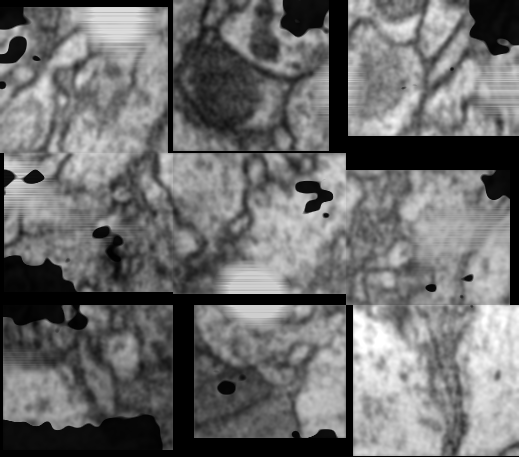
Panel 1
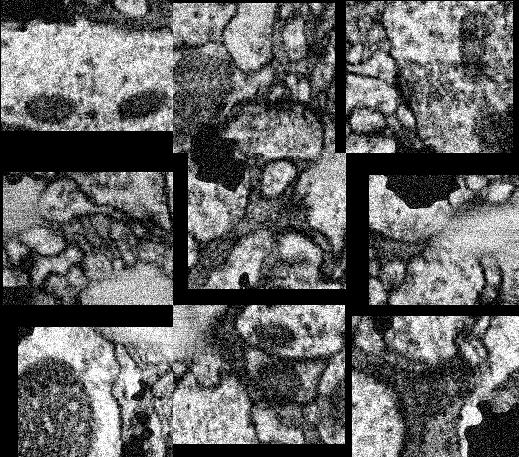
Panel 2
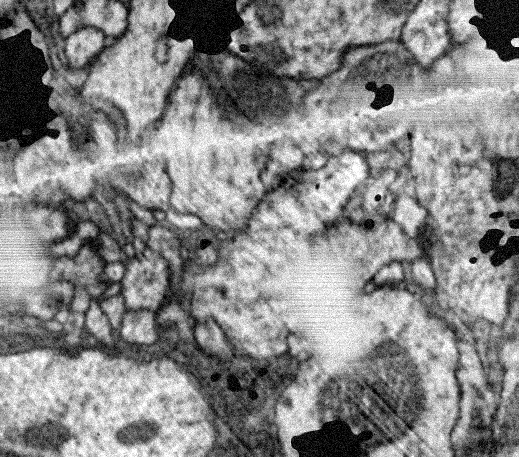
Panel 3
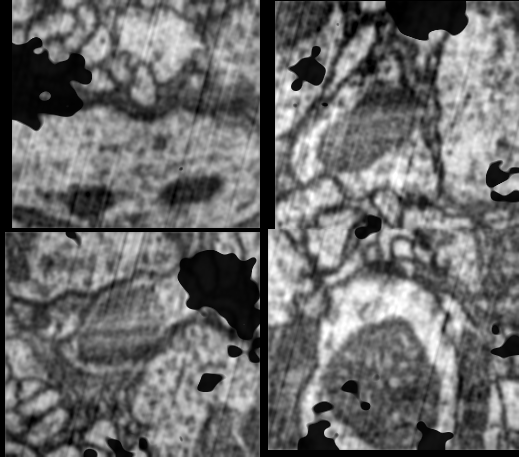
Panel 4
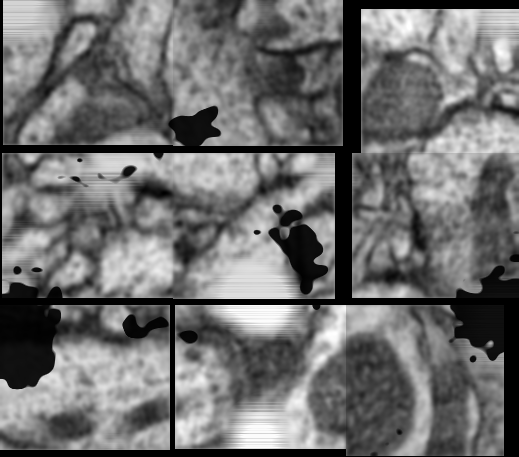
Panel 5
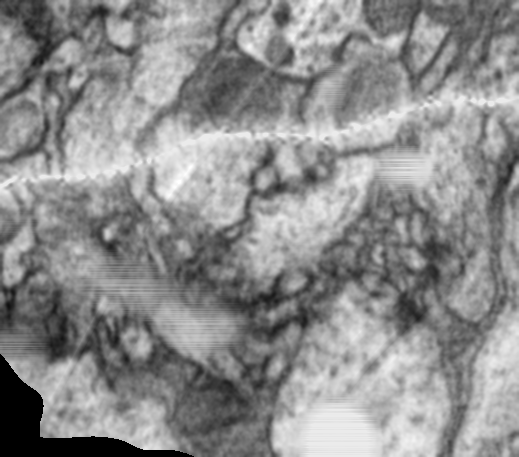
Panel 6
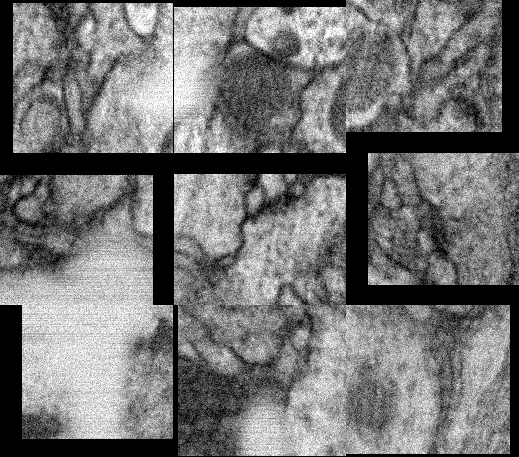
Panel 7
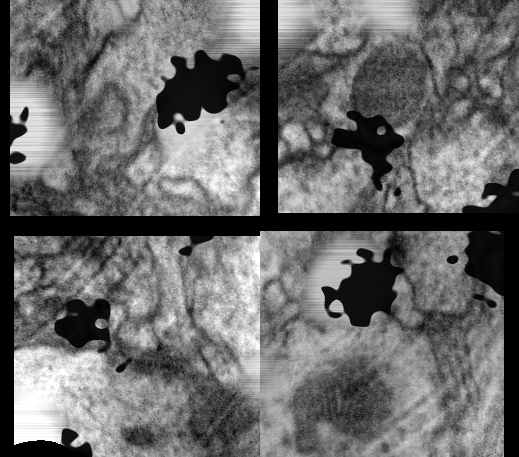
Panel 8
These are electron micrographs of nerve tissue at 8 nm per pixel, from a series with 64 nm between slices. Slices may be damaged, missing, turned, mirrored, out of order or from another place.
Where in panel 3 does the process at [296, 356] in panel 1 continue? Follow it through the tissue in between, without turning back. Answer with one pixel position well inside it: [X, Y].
[301, 349]

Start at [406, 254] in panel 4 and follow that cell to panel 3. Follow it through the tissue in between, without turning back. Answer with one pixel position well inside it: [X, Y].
[359, 255]

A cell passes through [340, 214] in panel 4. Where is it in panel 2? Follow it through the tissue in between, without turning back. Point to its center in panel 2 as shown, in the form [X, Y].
[45, 241]

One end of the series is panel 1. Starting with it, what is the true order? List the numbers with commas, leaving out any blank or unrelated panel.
1, 6, 7, 8, 3, 2, 5, 4

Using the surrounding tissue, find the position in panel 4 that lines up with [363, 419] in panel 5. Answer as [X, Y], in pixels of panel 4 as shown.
[388, 407]

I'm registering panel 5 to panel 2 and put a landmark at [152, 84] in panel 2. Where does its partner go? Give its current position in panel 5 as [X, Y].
[143, 399]

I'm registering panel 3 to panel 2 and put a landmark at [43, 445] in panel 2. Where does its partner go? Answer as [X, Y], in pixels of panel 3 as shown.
[378, 416]

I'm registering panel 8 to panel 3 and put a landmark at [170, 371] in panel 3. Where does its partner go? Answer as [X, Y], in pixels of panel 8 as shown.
[177, 380]

